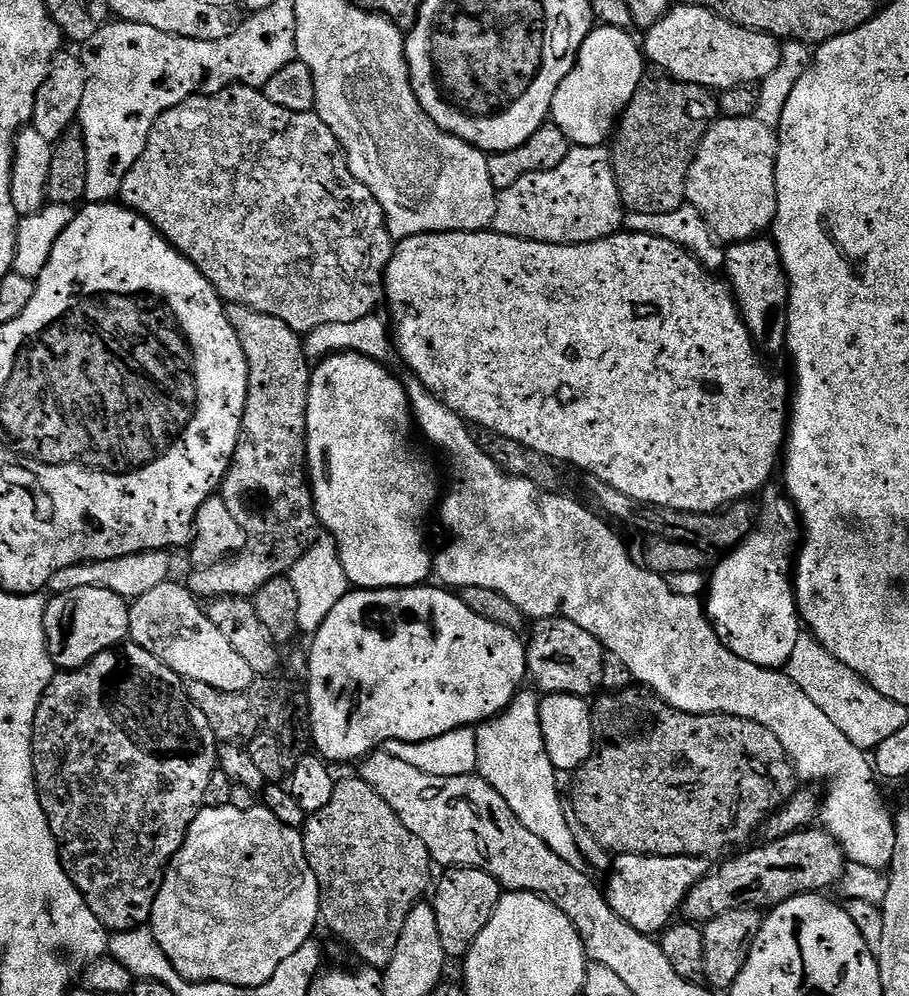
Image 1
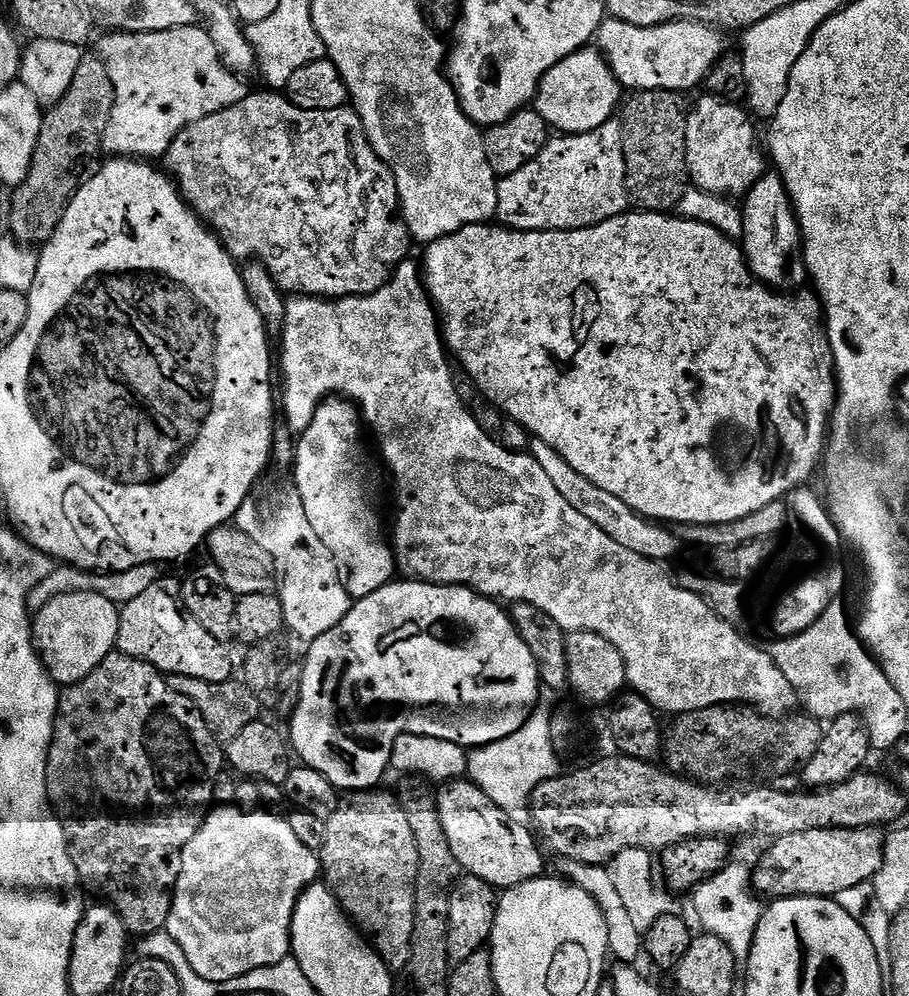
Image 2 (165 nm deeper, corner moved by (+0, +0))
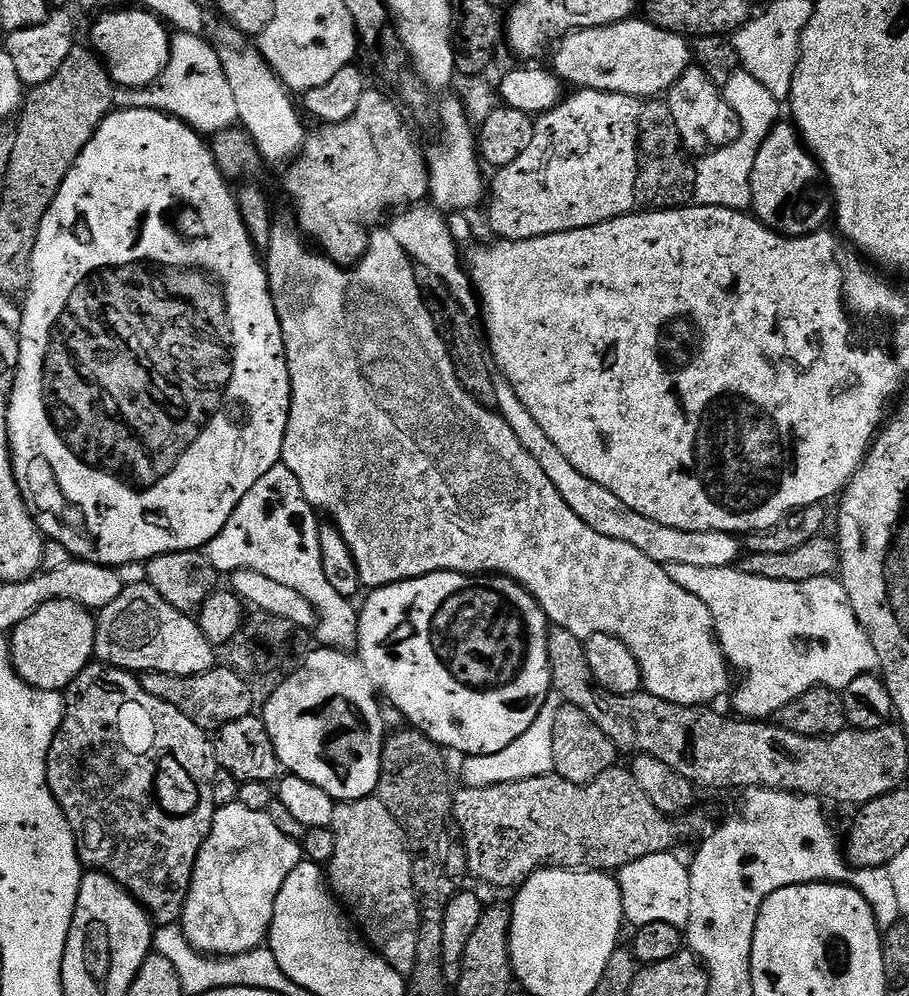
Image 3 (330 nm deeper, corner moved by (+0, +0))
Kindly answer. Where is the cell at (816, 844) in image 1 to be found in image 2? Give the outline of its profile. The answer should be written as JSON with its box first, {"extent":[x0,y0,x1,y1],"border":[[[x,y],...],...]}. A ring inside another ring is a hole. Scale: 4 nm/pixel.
{"extent":[750,827,885,898],"border":[[[879,827],[831,828],[830,830],[802,830],[802,834],[777,836],[764,852],[764,857],[750,872],[750,884],[761,897],[783,898],[785,896],[826,896],[835,898],[850,886],[867,884],[876,879],[884,857],[885,833]]]}

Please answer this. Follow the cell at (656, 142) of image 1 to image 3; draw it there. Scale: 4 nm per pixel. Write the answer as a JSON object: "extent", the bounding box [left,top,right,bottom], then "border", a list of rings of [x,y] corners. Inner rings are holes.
{"extent":[636,115,696,210],"border":[[[667,115],[641,119],[638,125],[638,167],[636,169],[636,198],[652,210],[682,208],[693,203],[696,169],[686,151],[682,138]]]}

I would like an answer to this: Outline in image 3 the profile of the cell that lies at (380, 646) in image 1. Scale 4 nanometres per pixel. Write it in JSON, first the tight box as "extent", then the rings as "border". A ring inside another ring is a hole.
{"extent":[262,572,553,802],"border":[[[431,572],[413,580],[403,580],[397,584],[388,584],[384,588],[374,588],[367,593],[368,601],[359,609],[360,625],[356,635],[354,654],[339,648],[317,647],[308,657],[303,657],[304,665],[289,680],[284,680],[268,696],[264,704],[262,719],[270,734],[270,742],[274,742],[274,750],[280,759],[280,767],[285,773],[306,778],[306,782],[314,782],[314,786],[322,786],[326,794],[330,794],[337,802],[345,800],[361,800],[373,795],[376,791],[376,777],[380,774],[380,759],[386,739],[386,729],[380,721],[381,701],[376,701],[376,692],[384,692],[389,705],[405,721],[408,720],[413,729],[423,732],[445,750],[460,752],[464,756],[485,756],[498,754],[498,750],[506,750],[510,742],[514,742],[538,718],[549,692],[553,691],[550,674],[550,658],[548,657],[548,634],[550,621],[538,601],[515,580],[499,574],[465,574],[463,572]]]}

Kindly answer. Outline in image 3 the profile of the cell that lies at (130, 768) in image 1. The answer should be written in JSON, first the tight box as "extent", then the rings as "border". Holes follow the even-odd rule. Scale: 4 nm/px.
{"extent":[48,662,218,925],"border":[[[93,662],[82,670],[82,674],[78,674],[78,678],[74,678],[74,682],[70,682],[70,686],[64,689],[62,695],[64,721],[56,731],[56,737],[48,751],[48,789],[54,794],[66,822],[70,822],[81,865],[88,870],[105,872],[110,878],[118,881],[148,911],[149,917],[157,925],[180,924],[184,914],[184,899],[188,897],[196,859],[216,817],[217,806],[212,789],[212,779],[218,770],[215,743],[210,739],[209,733],[194,726],[194,722],[190,722],[190,718],[186,718],[186,714],[182,714],[178,706],[170,706],[170,702],[162,702],[162,698],[146,694],[141,689],[140,676],[127,672],[124,668],[110,668],[107,664]]]}

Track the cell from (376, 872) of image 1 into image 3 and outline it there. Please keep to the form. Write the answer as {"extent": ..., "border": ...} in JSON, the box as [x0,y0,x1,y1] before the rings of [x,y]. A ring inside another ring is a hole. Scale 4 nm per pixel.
{"extent":[326,795,420,978],"border":[[[371,795],[361,800],[337,803],[331,830],[334,834],[334,858],[326,866],[326,879],[331,891],[346,909],[347,915],[362,929],[364,939],[376,949],[376,953],[391,968],[398,970],[398,974],[407,978],[418,958],[420,904],[416,900],[416,887],[412,881],[413,855],[400,824],[394,822],[394,814],[386,810],[384,803]]]}

